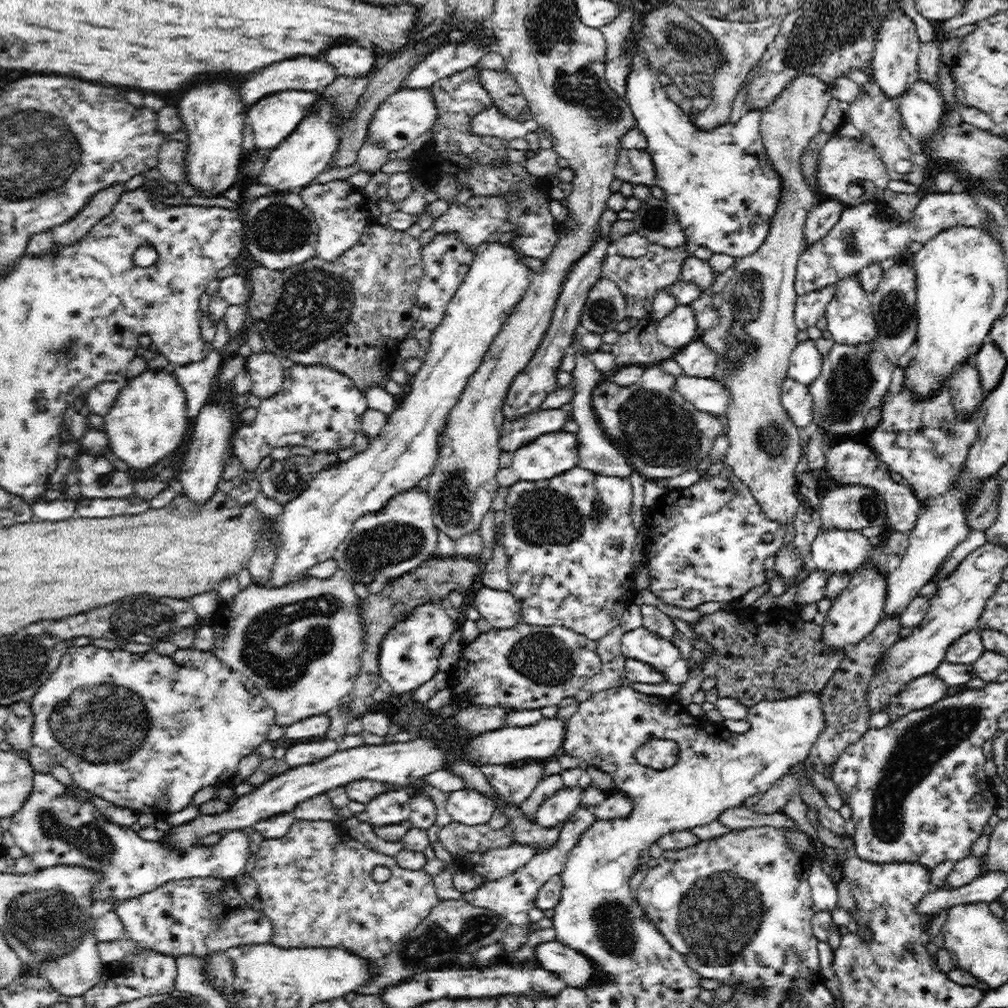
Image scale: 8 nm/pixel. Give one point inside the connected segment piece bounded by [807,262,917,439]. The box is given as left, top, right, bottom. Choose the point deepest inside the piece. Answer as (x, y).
(849, 393)

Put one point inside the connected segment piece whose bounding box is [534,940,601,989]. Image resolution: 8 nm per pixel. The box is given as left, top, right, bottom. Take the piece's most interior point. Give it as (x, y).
(575, 969)

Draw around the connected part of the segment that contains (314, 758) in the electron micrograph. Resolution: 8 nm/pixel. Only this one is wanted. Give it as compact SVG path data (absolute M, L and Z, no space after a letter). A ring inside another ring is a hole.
M321 738L291 746L286 750L283 760L290 768L296 768L319 762L338 751L338 743L335 740Z

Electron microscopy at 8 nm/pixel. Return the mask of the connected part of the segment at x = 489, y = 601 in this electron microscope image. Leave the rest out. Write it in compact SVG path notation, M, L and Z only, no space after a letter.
M478 586L473 604L493 629L508 630L522 623L520 605L509 590L494 590L494 588Z

